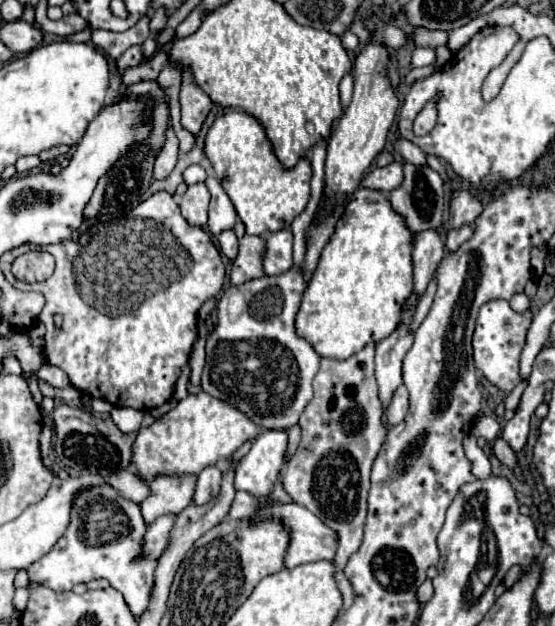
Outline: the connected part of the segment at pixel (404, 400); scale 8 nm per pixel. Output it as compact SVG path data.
M399 387L387 407L387 419L389 419L389 425L399 425L405 415L407 415L407 407L409 407L409 395L407 395L407 387Z

